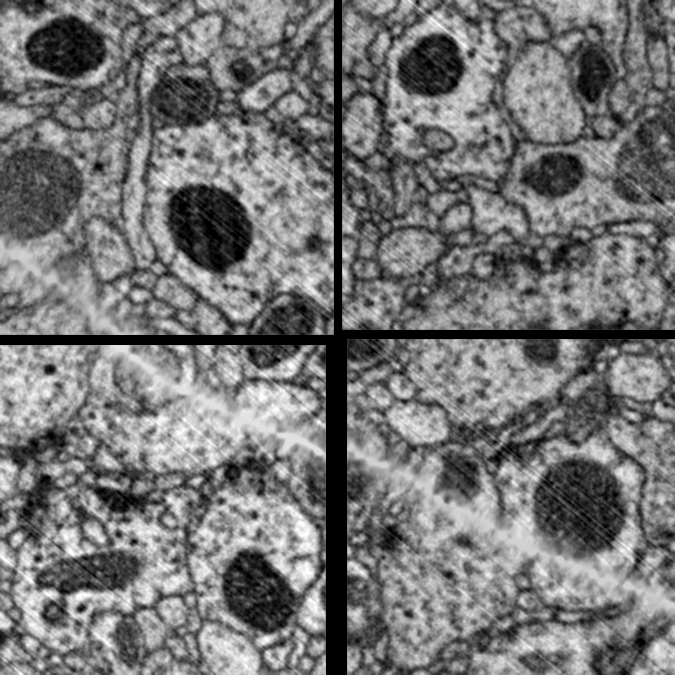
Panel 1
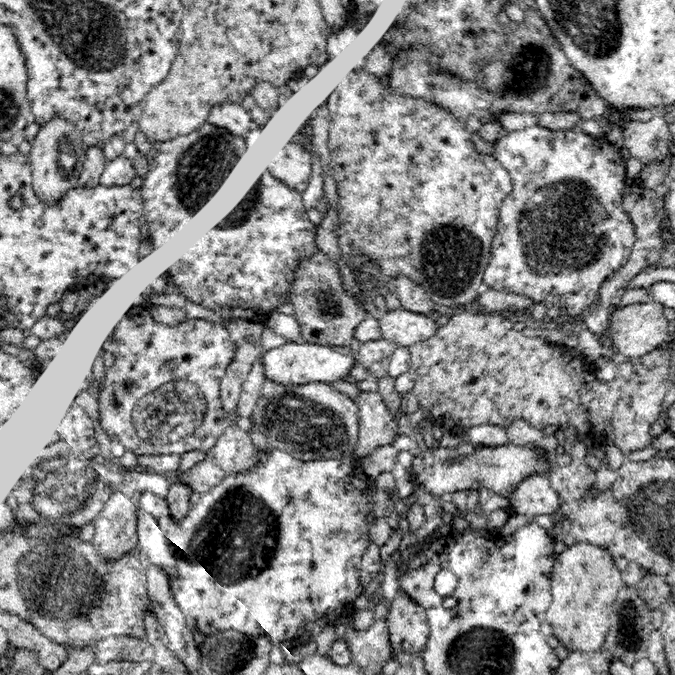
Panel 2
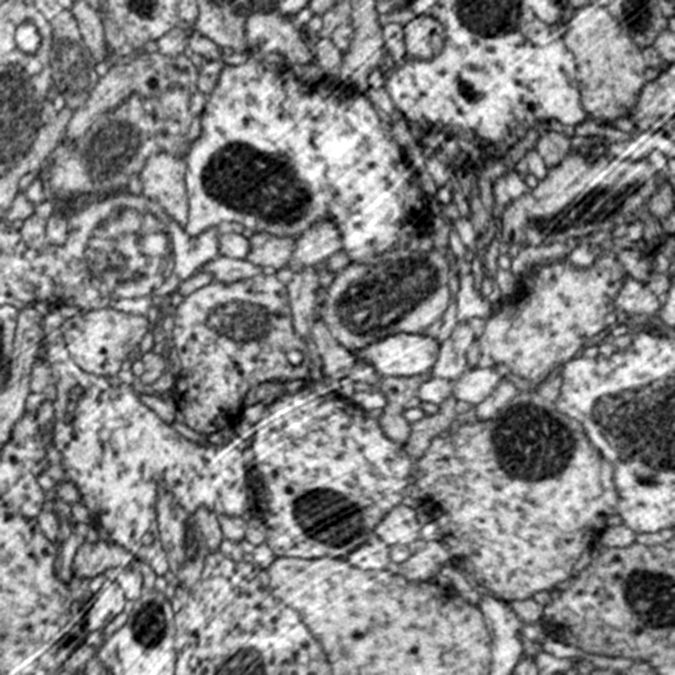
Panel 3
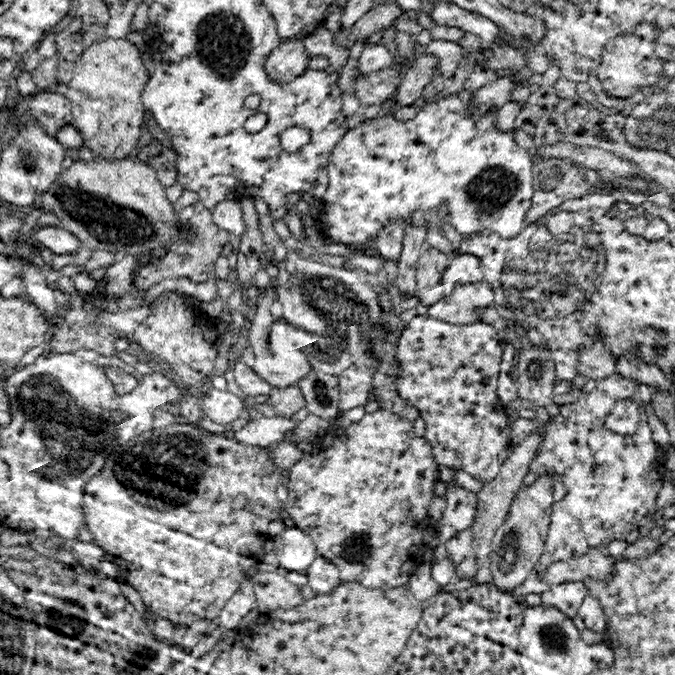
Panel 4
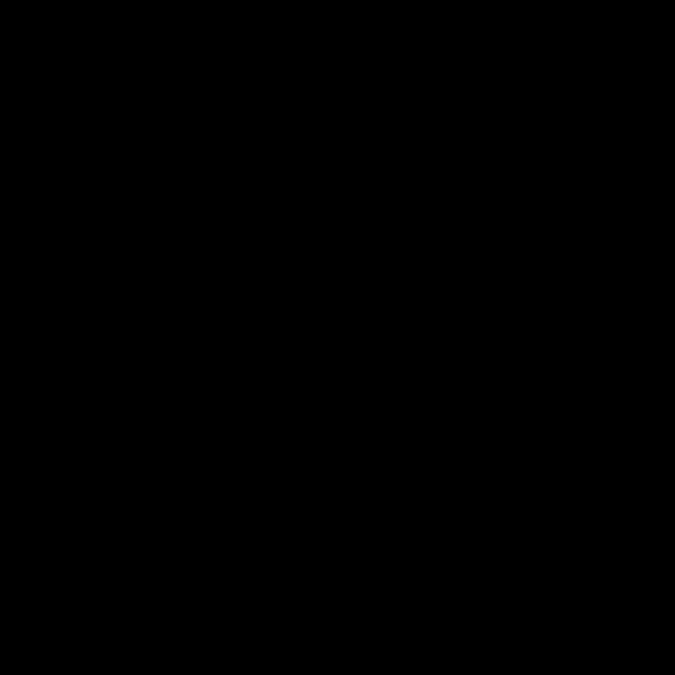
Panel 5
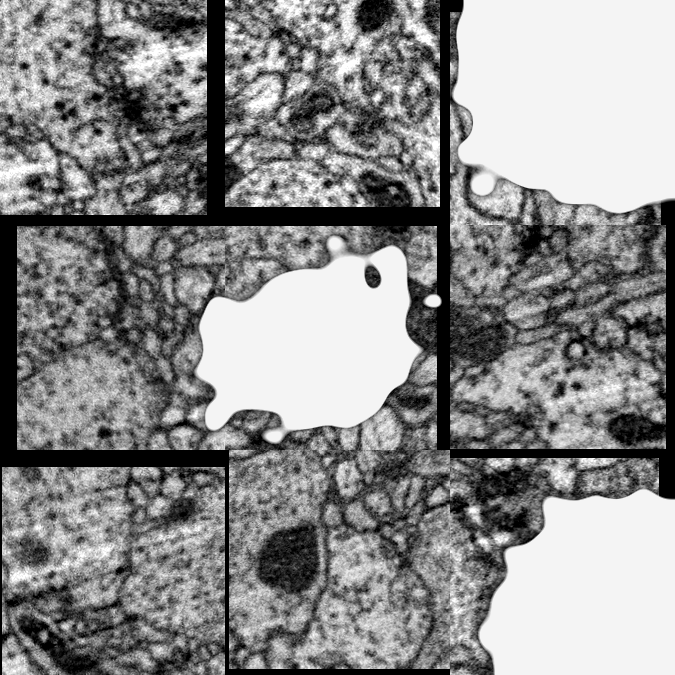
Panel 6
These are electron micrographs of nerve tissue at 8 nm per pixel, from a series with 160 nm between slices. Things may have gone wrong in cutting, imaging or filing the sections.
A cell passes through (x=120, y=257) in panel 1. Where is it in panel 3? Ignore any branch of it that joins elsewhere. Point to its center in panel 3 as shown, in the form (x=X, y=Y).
(x=164, y=178)

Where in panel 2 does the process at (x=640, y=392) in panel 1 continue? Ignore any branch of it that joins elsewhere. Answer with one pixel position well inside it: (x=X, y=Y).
(x=636, y=329)

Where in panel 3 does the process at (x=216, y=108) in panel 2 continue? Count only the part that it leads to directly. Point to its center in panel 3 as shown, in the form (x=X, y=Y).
(x=371, y=558)

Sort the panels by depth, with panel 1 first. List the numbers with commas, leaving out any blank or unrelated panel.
1, 2, 3, 4, 6

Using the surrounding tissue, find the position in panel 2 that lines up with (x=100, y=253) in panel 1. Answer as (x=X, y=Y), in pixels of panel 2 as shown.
(x=115, y=509)

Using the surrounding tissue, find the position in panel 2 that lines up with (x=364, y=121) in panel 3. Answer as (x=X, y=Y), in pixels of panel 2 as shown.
(x=335, y=581)

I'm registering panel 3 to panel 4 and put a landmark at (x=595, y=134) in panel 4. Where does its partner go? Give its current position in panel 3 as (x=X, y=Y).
(x=129, y=106)

